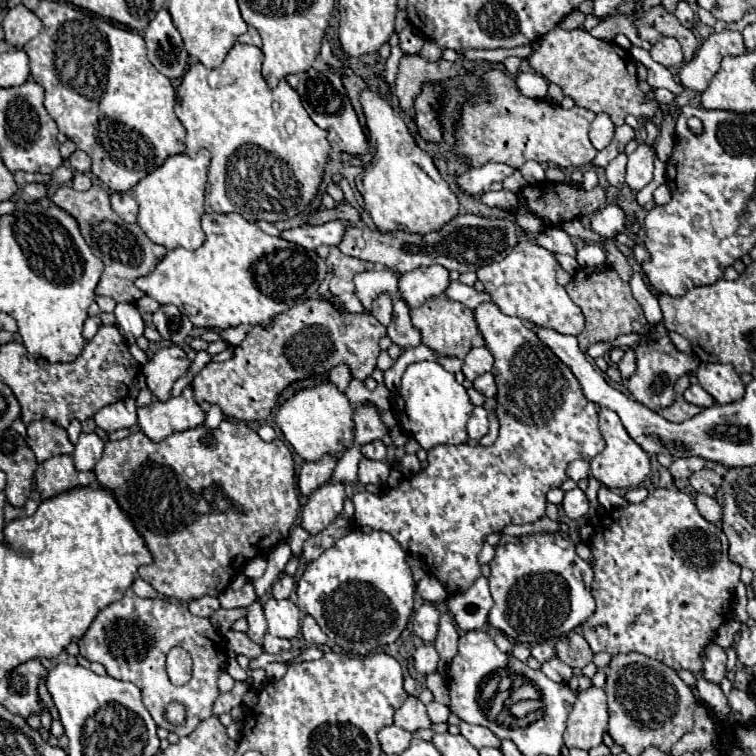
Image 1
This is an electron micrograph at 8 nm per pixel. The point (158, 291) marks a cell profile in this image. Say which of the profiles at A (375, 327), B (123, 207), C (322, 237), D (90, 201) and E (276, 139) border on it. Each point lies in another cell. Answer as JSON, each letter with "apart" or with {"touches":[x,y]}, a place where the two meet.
{"A":{"touches":[283,312]},"B":"apart","C":{"touches":[296,243]},"D":{"touches":[147,274]},"E":{"touches":[234,212]}}

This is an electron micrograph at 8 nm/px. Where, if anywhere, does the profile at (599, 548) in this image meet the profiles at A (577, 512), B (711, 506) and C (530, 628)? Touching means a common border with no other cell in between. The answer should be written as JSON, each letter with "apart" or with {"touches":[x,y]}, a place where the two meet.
{"A":"apart","B":{"touches":[702,515]},"C":{"touches":[591,595]}}

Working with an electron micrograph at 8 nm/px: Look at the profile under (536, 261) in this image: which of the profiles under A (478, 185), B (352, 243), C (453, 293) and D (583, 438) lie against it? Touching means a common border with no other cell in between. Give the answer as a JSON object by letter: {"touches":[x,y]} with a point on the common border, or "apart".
{"A":"apart","B":{"touches":[499,260]},"C":{"touches":[488,294]},"D":{"touches":[512,315]}}

